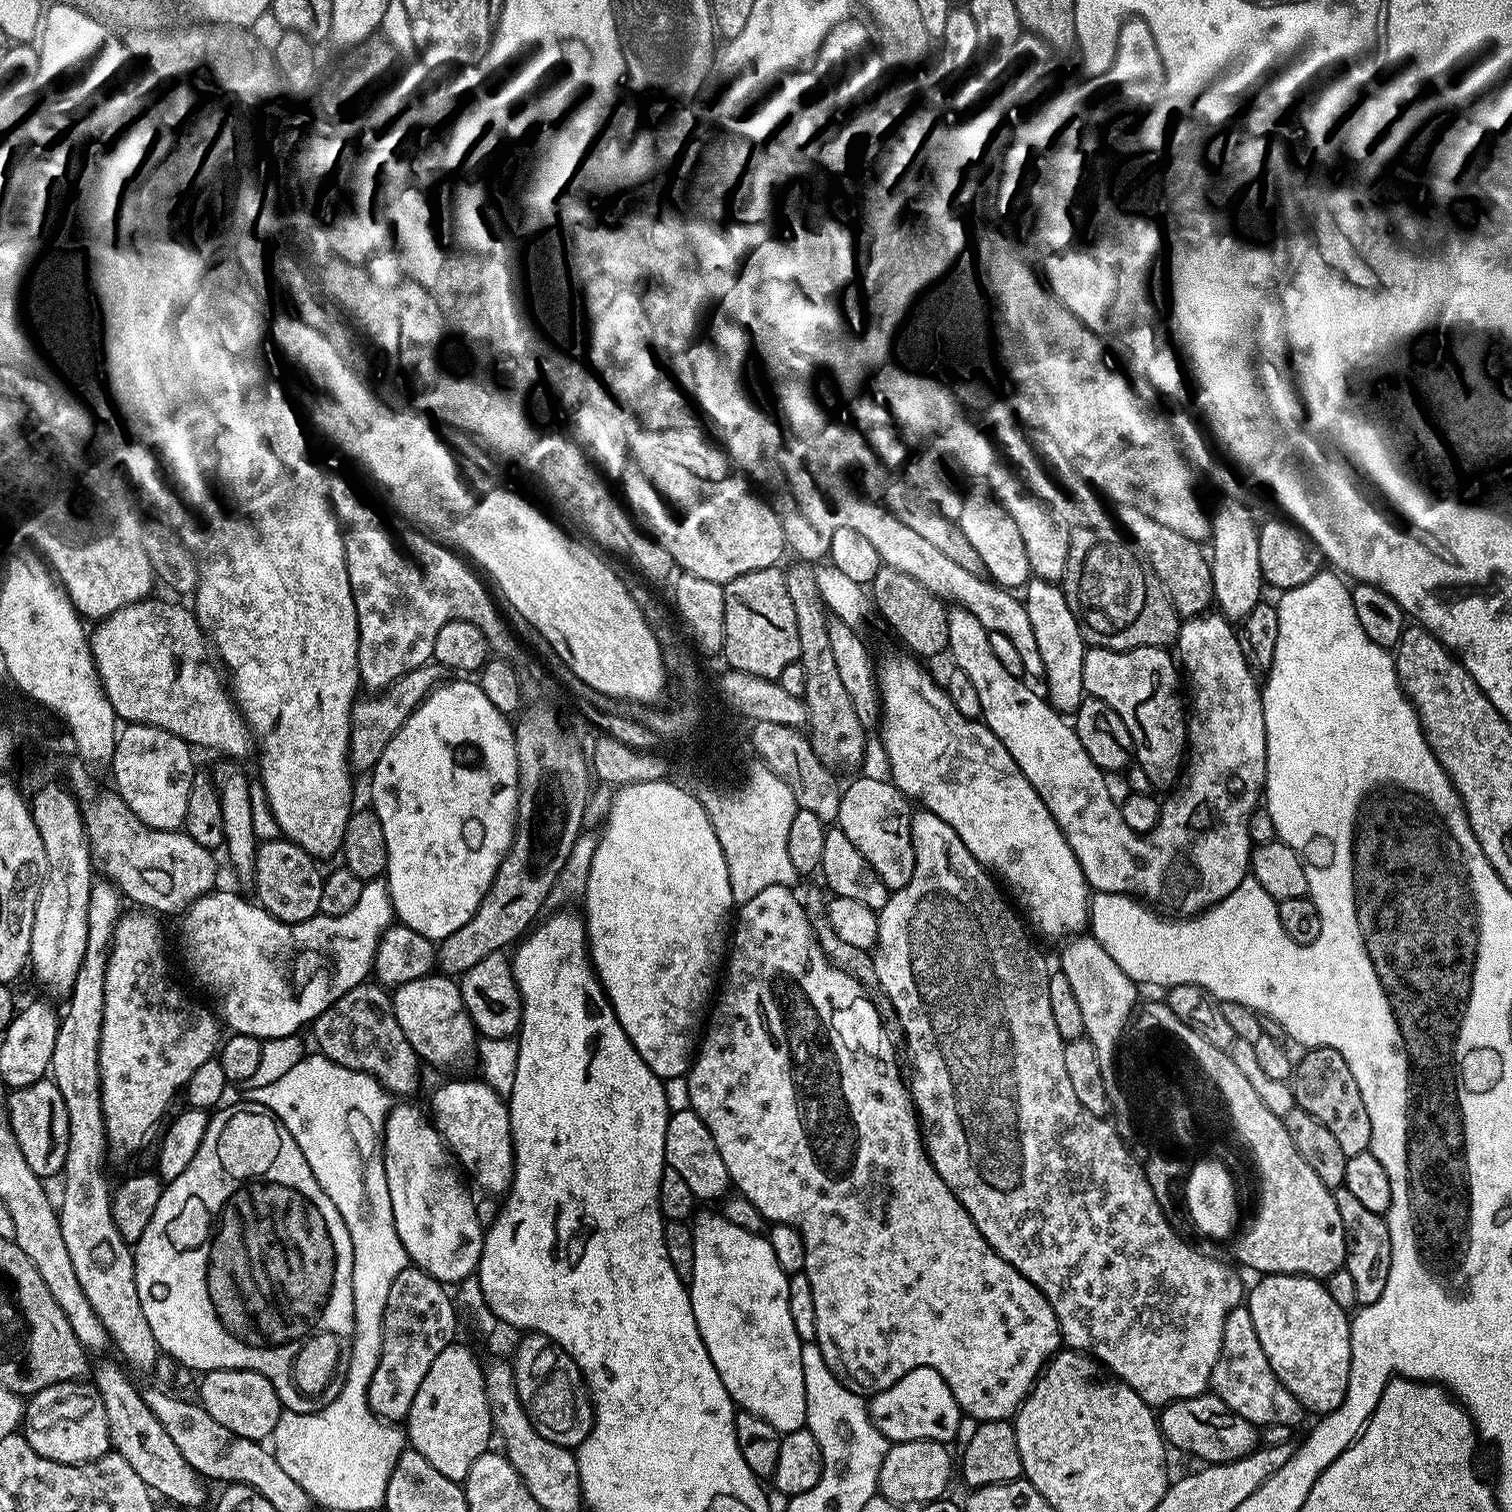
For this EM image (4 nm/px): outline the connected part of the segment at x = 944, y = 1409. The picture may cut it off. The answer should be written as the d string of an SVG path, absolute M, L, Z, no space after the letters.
M930 1366L910 1370L894 1386L875 1393L868 1404L868 1413L877 1430L889 1442L901 1440L939 1440L955 1441L961 1410L950 1386Z

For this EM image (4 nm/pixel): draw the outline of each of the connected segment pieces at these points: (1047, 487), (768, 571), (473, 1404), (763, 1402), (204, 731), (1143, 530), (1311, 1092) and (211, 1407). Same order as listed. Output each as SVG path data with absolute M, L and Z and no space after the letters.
M1043 467L1025 468L1019 475L1008 492L1006 503L1010 514L1014 514L1018 531L1022 533L1022 542L1026 542L1026 558L1030 561L1032 576L1038 580L1063 581L1074 527L1073 521L1068 521L1070 501L1063 488Z
M779 567L763 568L742 574L724 585L726 598L726 634L722 656L728 659L729 669L779 681L786 666L800 658L798 646L798 618L794 618L794 602L790 602L790 590L786 590L786 578Z
M460 1342L450 1343L431 1363L406 1417L406 1440L411 1451L422 1454L422 1458L426 1458L426 1462L430 1462L434 1470L457 1482L466 1479L474 1461L489 1451L491 1444L488 1443L494 1440L494 1429L492 1411L484 1389L484 1368L466 1345Z
M719 1211L702 1212L691 1221L694 1234L694 1270L690 1281L690 1295L694 1310L694 1322L698 1322L698 1334L702 1334L702 1342L706 1342L710 1362L714 1362L714 1366L718 1370L718 1378L722 1378L722 1386L726 1386L733 1404L745 1412L758 1414L758 1418L766 1418L766 1422L770 1422L770 1426L774 1426L781 1434L803 1428L808 1422L806 1418L806 1382L802 1370L804 1344L798 1338L798 1330L794 1330L794 1318L790 1318L789 1273L784 1272L782 1266L778 1266L778 1258L774 1258L774 1250L770 1246L767 1235L742 1230L742 1226L734 1226L734 1222L727 1220Z
M156 599L139 600L122 606L122 610L99 621L93 627L96 629L92 628L90 632L93 660L101 686L117 717L128 724L152 724L182 738L189 746L213 748L224 758L240 758L236 756L253 751L254 737L232 699L229 685L210 651L209 637L197 622L195 611L191 607L183 608L180 604Z
M1121 504L1119 523L1123 531L1134 541L1137 548L1144 554L1148 565L1164 587L1168 601L1176 607L1181 617L1191 618L1209 611L1212 599L1212 565L1197 541L1186 538L1186 534L1178 534L1166 522L1153 516L1147 508L1138 504Z
M1310 1048L1296 1064L1296 1077L1291 1077L1292 1093L1296 1106L1306 1110L1310 1118L1318 1118L1336 1141L1342 1154L1348 1157L1369 1151L1372 1146L1370 1138L1370 1114L1366 1114L1366 1102L1362 1102L1362 1090L1346 1066L1346 1058L1333 1048Z
M223 1368L203 1373L199 1403L215 1421L242 1438L267 1441L267 1436L280 1424L282 1405L274 1386L262 1374L241 1368Z

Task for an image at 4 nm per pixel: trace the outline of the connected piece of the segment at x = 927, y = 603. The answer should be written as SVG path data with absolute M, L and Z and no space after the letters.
M882 566L878 574L874 574L870 585L870 600L880 611L882 619L888 623L888 628L905 644L907 651L913 657L936 656L948 652L948 614L945 601L930 594L922 582L910 578L910 574L902 574L902 570Z

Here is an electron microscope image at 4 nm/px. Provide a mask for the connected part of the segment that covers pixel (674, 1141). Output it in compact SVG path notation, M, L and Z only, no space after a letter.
M691 1107L669 1115L664 1162L667 1167L678 1170L686 1186L690 1186L690 1194L694 1194L697 1201L719 1201L729 1195L730 1181L726 1162L722 1162L722 1154L718 1154L718 1146L714 1146L714 1138L710 1130L706 1130L706 1122L702 1122L700 1115L692 1111Z

